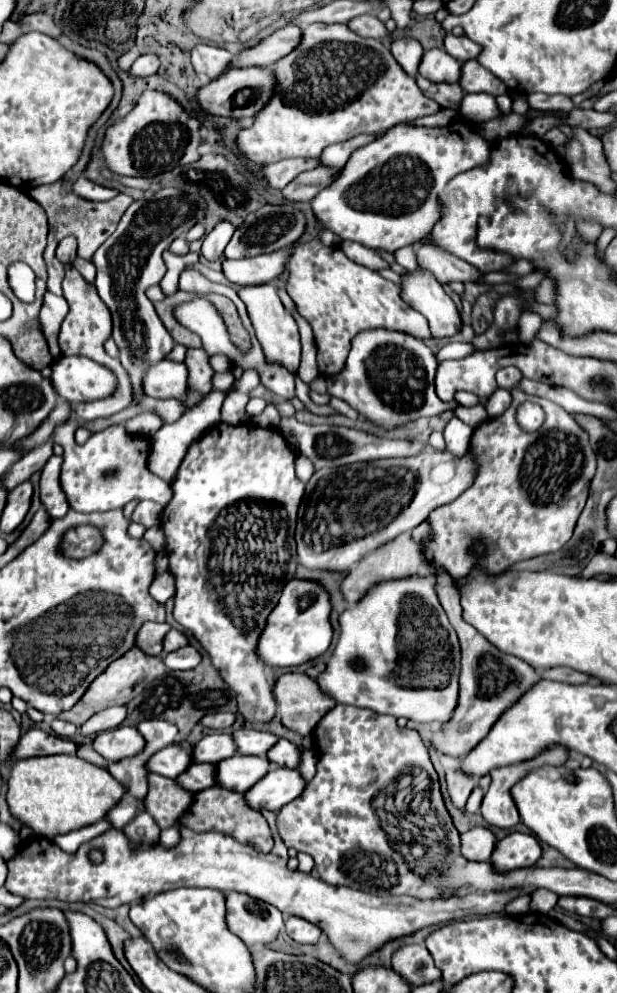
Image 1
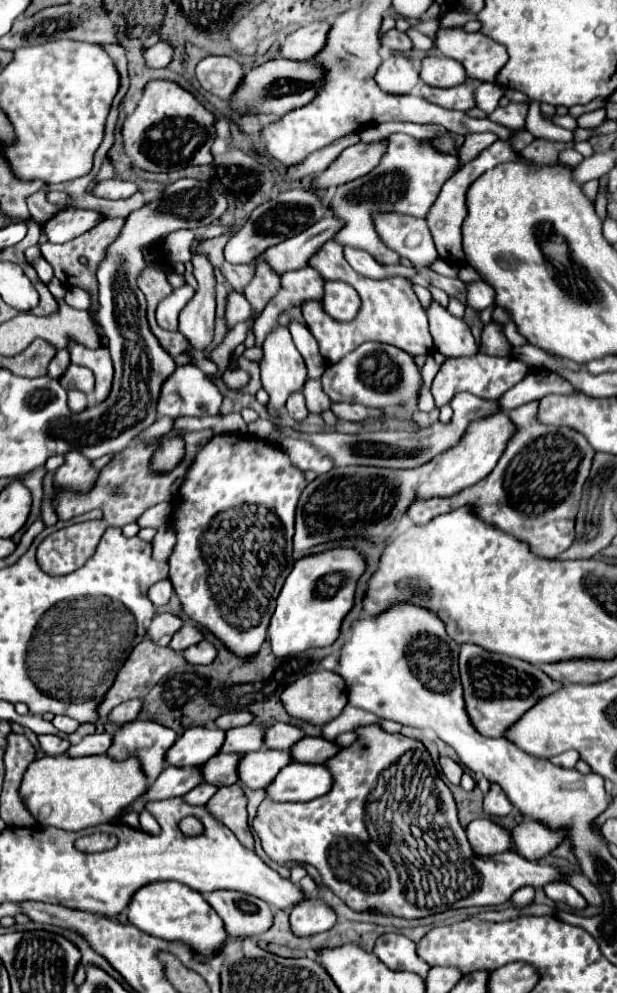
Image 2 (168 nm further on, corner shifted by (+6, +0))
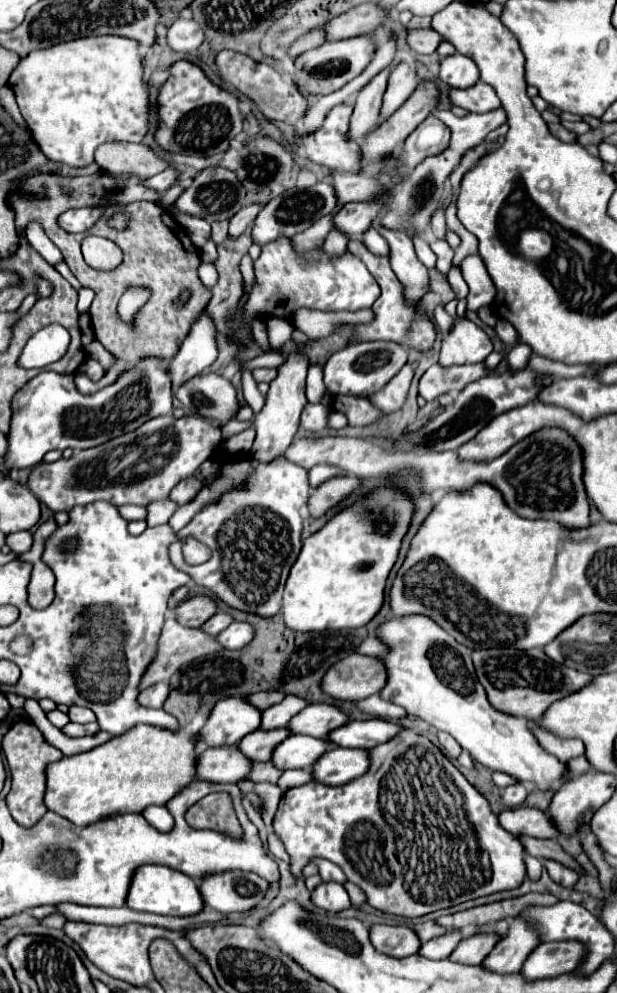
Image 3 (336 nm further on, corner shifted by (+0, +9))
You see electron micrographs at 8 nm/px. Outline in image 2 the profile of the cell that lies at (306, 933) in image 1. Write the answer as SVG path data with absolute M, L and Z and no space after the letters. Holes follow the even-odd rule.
M321 897L303 899L291 909L291 929L295 935L315 935L335 925L337 913Z

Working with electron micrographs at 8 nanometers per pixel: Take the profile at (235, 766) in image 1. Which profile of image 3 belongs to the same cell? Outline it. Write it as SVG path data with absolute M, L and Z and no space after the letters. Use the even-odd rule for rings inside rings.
M293 734L287 736L285 742L281 742L271 756L271 762L279 770L291 770L291 768L309 768L321 752L325 752L329 742L325 738L313 738L313 736L301 736Z

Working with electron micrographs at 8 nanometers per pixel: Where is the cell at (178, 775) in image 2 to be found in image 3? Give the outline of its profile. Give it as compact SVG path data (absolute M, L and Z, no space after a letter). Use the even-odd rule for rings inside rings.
M237 746L207 748L197 754L197 780L235 784L245 778L249 770L251 762L237 750Z

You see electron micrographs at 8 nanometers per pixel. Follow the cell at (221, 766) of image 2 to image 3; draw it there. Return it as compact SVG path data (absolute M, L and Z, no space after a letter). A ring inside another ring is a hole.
M277 728L277 730L255 730L249 736L245 736L237 748L241 748L241 752L245 752L245 756L249 756L253 762L267 762L271 758L273 748L283 742L289 736L287 728Z

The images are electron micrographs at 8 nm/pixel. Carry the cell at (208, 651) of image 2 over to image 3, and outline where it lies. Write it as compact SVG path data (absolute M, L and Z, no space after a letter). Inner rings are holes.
M233 622L229 628L225 628L219 636L217 642L227 648L227 650L239 650L245 644L249 644L253 638L253 628L243 622Z

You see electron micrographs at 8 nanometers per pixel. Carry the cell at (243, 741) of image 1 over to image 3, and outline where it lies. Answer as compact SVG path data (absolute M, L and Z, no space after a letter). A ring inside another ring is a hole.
M309 704L309 708L303 708L297 716L293 716L287 728L295 734L309 734L313 738L325 738L327 732L347 724L347 720L349 720L347 714L335 706Z

